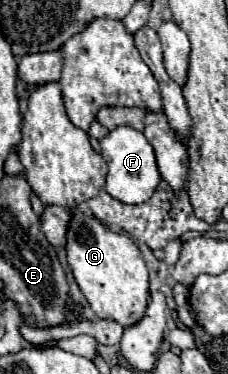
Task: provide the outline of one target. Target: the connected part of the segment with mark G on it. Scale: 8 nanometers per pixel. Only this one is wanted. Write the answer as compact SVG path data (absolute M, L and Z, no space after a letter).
M72 212L66 254L74 278L98 318L114 320L122 328L130 328L136 324L136 320L140 320L140 316L144 316L144 308L148 306L150 296L148 270L138 246L128 236L108 230L96 218Z

